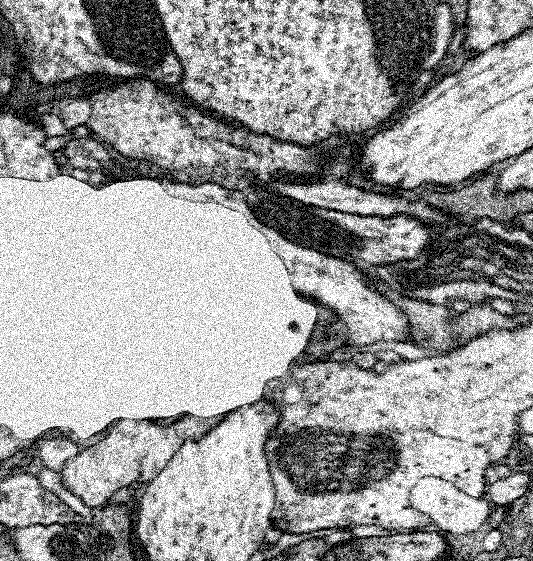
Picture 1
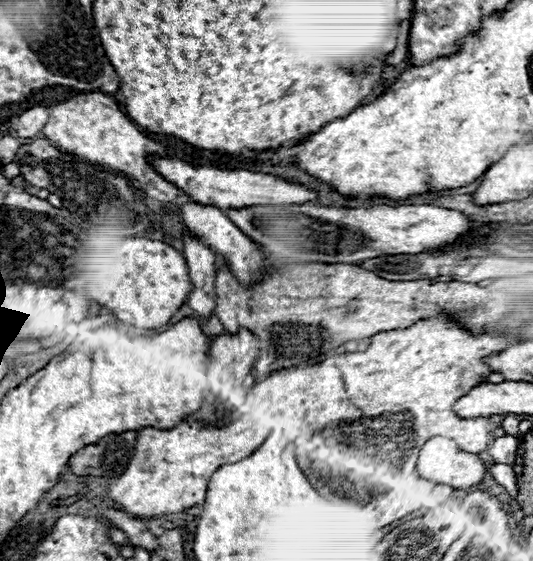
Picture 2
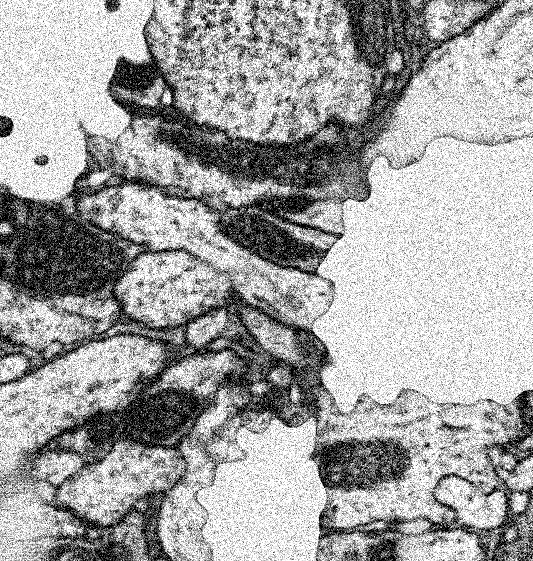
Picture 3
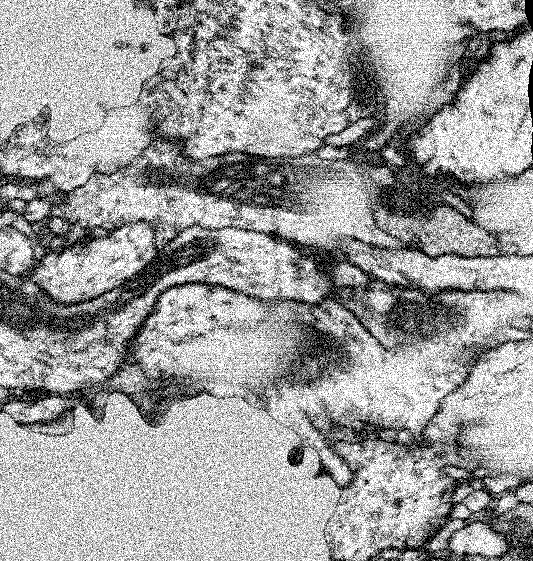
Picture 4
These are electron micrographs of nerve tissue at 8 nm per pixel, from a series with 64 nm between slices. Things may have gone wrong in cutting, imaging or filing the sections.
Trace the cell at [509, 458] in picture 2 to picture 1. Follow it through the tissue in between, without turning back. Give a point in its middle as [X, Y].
[505, 492]

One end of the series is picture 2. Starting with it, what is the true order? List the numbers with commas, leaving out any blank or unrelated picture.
2, 1, 3, 4

